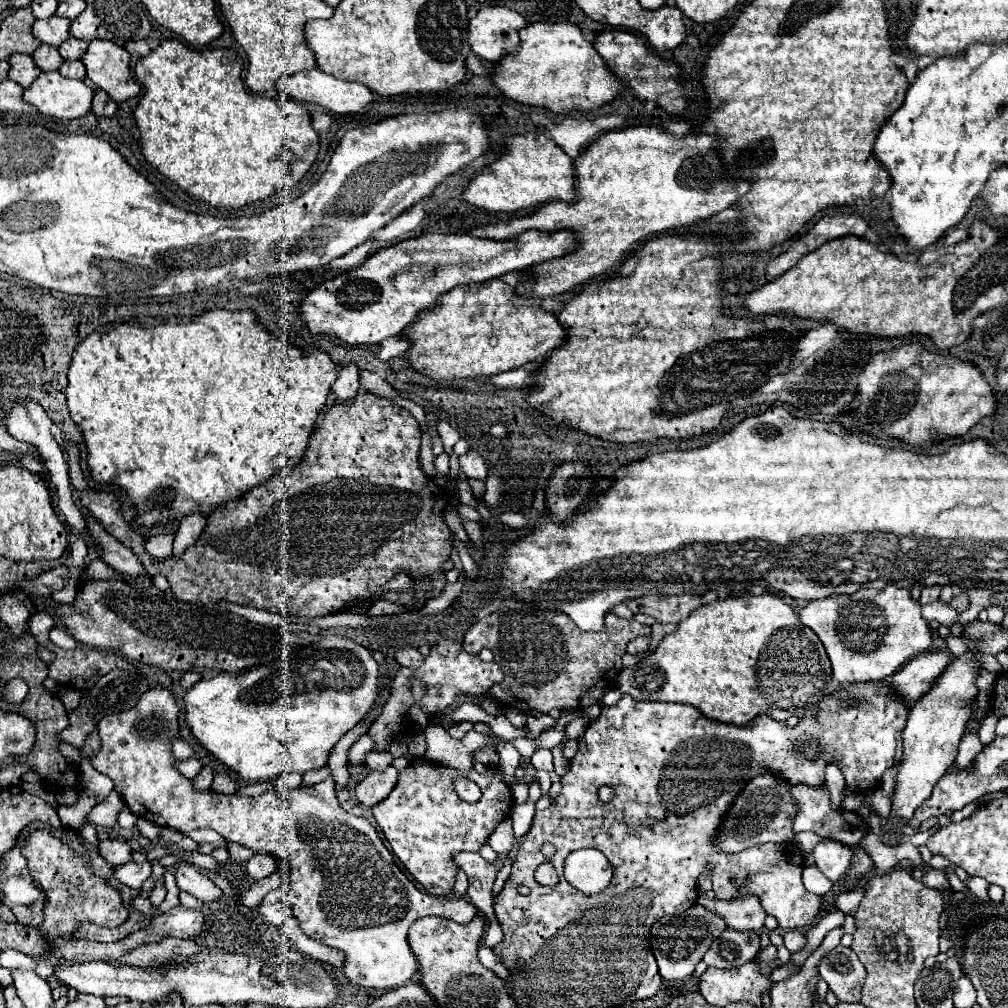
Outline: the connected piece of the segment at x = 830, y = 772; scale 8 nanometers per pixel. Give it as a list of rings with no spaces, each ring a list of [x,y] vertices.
[[[836,763],[826,767],[826,787],[830,791],[831,805],[833,808],[839,808],[844,799],[844,777],[842,771],[838,769]]]

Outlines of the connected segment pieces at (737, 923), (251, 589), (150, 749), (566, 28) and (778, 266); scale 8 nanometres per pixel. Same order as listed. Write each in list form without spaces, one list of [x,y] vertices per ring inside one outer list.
[[[702,893],[698,903],[714,913],[722,913],[726,917],[728,927],[742,929],[742,931],[744,929],[746,931],[752,931],[752,929],[760,931],[764,927],[766,913],[754,895],[744,897],[744,899],[736,899],[736,901],[716,901],[716,899],[708,899]]]
[[[360,391],[352,403],[334,405],[326,411],[310,437],[306,455],[292,471],[282,469],[236,501],[218,507],[208,517],[198,543],[186,549],[182,559],[176,561],[170,557],[164,563],[154,563],[152,557],[148,557],[142,535],[126,525],[120,515],[118,499],[112,493],[88,489],[80,471],[78,447],[70,445],[64,451],[70,457],[70,483],[80,491],[80,505],[86,507],[112,537],[126,543],[136,553],[150,577],[158,573],[164,575],[178,599],[202,605],[230,601],[272,613],[314,619],[346,609],[356,599],[368,595],[370,581],[386,585],[400,571],[408,571],[414,577],[414,585],[430,575],[434,585],[432,597],[442,593],[446,585],[442,563],[452,553],[452,533],[444,523],[444,509],[450,499],[420,467],[421,435],[422,429],[408,409]]]
[[[150,689],[140,697],[140,703],[134,709],[116,717],[104,717],[98,723],[98,733],[102,739],[102,749],[92,757],[92,765],[96,771],[108,775],[114,781],[114,787],[122,793],[128,809],[138,817],[144,817],[160,827],[172,827],[180,833],[194,829],[214,829],[230,843],[238,843],[254,851],[272,851],[288,859],[289,867],[292,867],[292,872],[288,873],[288,903],[292,905],[302,931],[324,945],[344,951],[344,975],[356,985],[366,989],[396,989],[410,983],[418,967],[418,961],[412,955],[406,939],[412,921],[426,915],[438,915],[456,923],[468,923],[478,913],[478,909],[462,897],[442,899],[418,891],[394,863],[394,857],[384,847],[376,827],[364,817],[346,813],[340,803],[336,803],[334,777],[328,777],[312,787],[302,785],[290,793],[270,789],[258,797],[216,795],[214,791],[196,793],[192,789],[192,781],[174,769],[170,741],[178,737],[178,705],[174,695],[166,689]]]
[[[530,23],[524,27],[516,55],[504,55],[494,67],[492,79],[504,97],[522,105],[546,107],[556,115],[598,109],[610,103],[624,85],[600,59],[594,43],[586,41],[572,23]]]
[[[826,215],[804,237],[798,237],[790,245],[788,251],[784,251],[776,259],[772,259],[766,267],[766,275],[774,279],[782,273],[786,273],[788,269],[792,269],[804,255],[812,253],[820,245],[824,245],[832,239],[840,239],[844,235],[862,237],[866,233],[866,229],[868,229],[868,223],[858,215]]]

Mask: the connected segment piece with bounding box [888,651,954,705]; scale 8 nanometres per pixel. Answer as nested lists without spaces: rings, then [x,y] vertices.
[[[928,651],[914,657],[912,663],[906,663],[896,675],[888,677],[888,683],[898,695],[904,695],[904,701],[910,705],[932,689],[934,681],[944,673],[952,659],[954,655],[950,653]]]

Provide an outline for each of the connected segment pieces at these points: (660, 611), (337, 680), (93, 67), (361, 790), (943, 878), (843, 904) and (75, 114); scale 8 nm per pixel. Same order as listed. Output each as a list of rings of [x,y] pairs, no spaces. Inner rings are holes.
[[[646,595],[646,597],[632,599],[626,605],[634,615],[644,613],[666,625],[666,623],[680,623],[694,609],[698,609],[702,601],[698,595],[674,595],[674,597]]]
[[[324,637],[320,641],[316,641],[310,647],[304,647],[300,653],[296,653],[292,659],[288,661],[274,661],[270,665],[260,665],[254,669],[248,669],[240,675],[230,675],[230,673],[218,673],[212,679],[200,679],[196,685],[192,685],[192,689],[186,691],[184,695],[184,709],[186,709],[186,725],[190,727],[192,735],[196,737],[196,741],[214,757],[218,759],[222,765],[226,765],[228,769],[232,769],[234,773],[238,773],[238,777],[244,783],[256,783],[256,781],[266,781],[272,779],[274,775],[282,775],[286,771],[298,771],[298,773],[306,773],[306,771],[316,771],[322,769],[328,761],[328,751],[332,751],[332,747],[338,743],[338,739],[350,731],[356,723],[360,723],[360,719],[372,709],[374,701],[378,697],[378,663],[374,661],[372,653],[354,643],[352,639],[346,637]]]
[[[94,39],[82,57],[86,77],[108,93],[110,99],[122,103],[140,93],[140,85],[130,75],[130,55],[112,41]]]
[[[388,767],[384,773],[370,771],[358,785],[356,785],[356,797],[362,805],[374,807],[376,803],[384,801],[392,789],[396,787],[398,771],[394,767]]]
[[[924,861],[918,865],[918,869],[924,871],[924,875],[922,875],[922,883],[924,885],[934,887],[934,889],[940,889],[940,891],[952,891],[950,881],[948,881],[948,875],[946,875],[944,869],[934,869],[934,867],[930,867]]]
[[[856,889],[856,891],[852,891],[852,893],[844,893],[844,895],[840,895],[840,897],[836,897],[836,905],[840,907],[840,909],[844,909],[848,915],[852,915],[854,911],[856,911],[856,907],[858,907],[858,903],[860,903],[860,899],[862,899],[862,889]]]
[[[52,71],[52,73],[40,73],[38,79],[28,89],[24,89],[22,97],[26,103],[34,105],[42,115],[56,117],[56,119],[78,119],[90,111],[94,89],[84,81],[66,79],[58,71]]]

